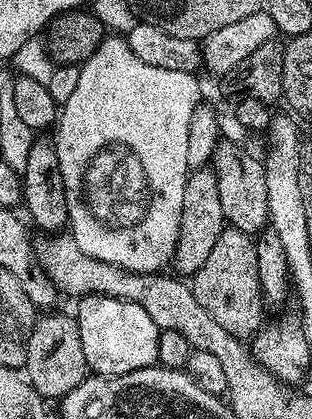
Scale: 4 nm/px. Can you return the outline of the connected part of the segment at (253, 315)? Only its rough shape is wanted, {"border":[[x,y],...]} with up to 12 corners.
{"border":[[226,227],[192,273],[199,306],[253,338],[267,305],[255,240]]}

